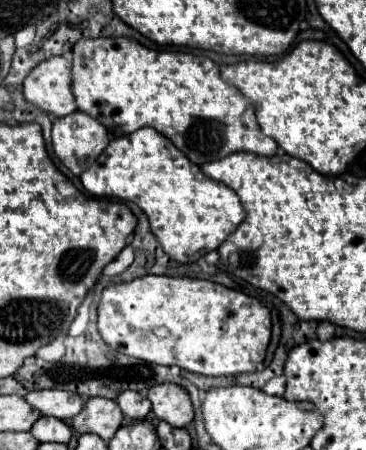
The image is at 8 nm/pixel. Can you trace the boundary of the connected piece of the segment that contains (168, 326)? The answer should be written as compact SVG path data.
M147 274L127 284L111 284L103 290L99 300L99 334L117 352L123 352L145 362L179 366L189 372L205 376L233 376L255 372L265 360L271 340L271 314L257 298L239 290L199 278L171 278Z

